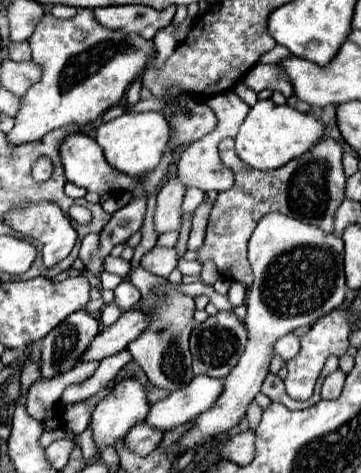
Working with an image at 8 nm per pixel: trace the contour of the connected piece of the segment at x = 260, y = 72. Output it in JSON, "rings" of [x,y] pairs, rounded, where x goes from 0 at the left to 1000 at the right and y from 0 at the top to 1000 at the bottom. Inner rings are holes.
{"rings":[[[712,133],[673,167],[679,180],[690,180],[690,188],[701,188],[706,197],[729,192],[729,188],[751,188],[751,192],[778,192],[789,205],[812,201],[812,184],[801,163],[773,146],[773,137],[734,137],[734,133]]]}

